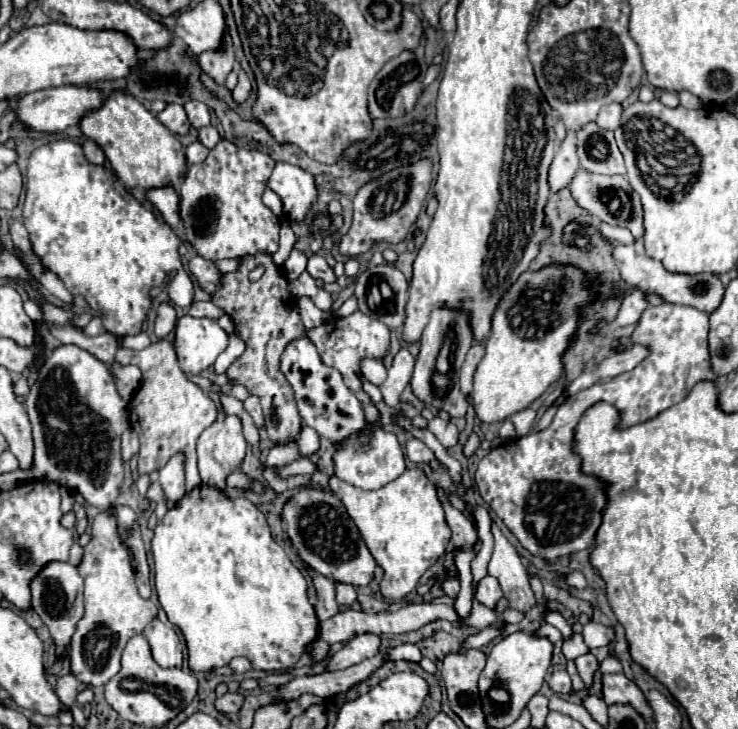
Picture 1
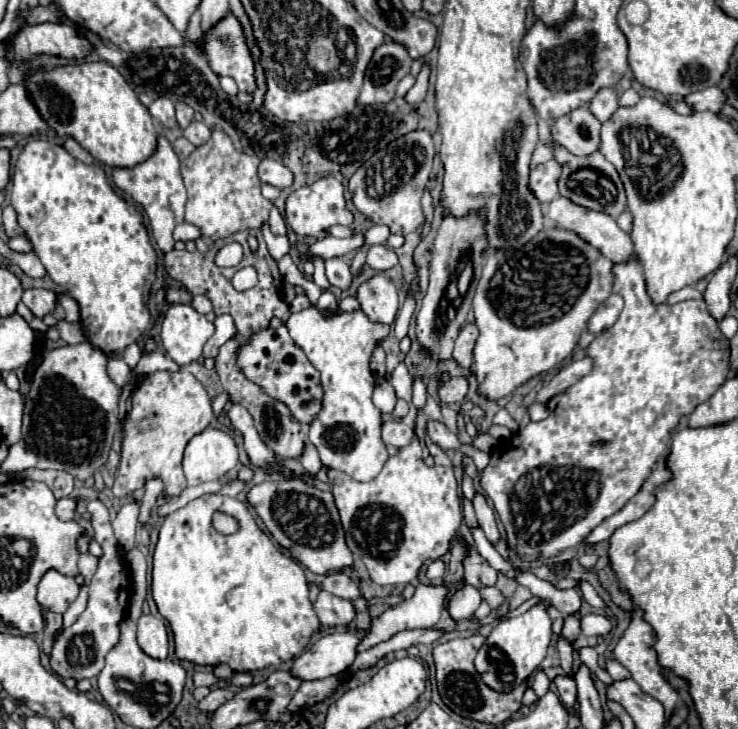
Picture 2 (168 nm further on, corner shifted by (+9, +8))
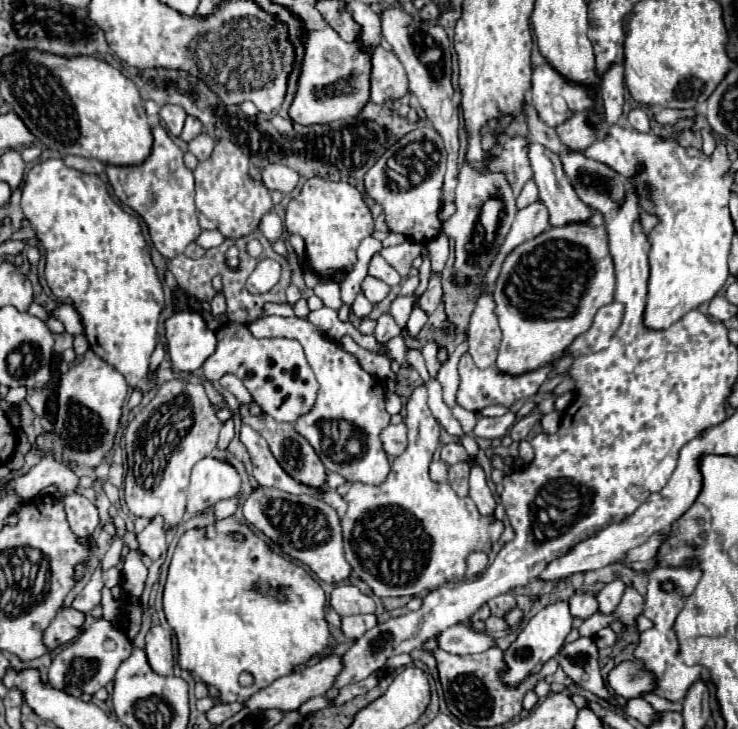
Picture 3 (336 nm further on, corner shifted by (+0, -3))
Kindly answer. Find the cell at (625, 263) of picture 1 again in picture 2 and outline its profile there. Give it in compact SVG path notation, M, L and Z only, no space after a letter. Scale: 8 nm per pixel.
M558 197L558 199L554 199L550 203L548 217L556 223L558 229L576 233L578 237L582 237L586 243L590 243L592 247L596 247L600 253L604 253L604 257L608 257L614 263L628 263L628 261L636 261L638 259L630 235L624 233L624 231L620 231L620 227L616 225L616 221L612 217L608 217L606 213L596 213L596 211L584 209L580 205L572 205L572 201L568 201L566 197Z

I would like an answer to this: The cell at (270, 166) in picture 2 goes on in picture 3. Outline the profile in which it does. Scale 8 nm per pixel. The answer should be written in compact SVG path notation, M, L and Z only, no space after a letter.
M269 164L263 168L261 172L261 180L263 184L269 188L269 190L279 190L283 194L291 192L295 186L297 186L297 172L291 170L289 166L283 166L283 164Z

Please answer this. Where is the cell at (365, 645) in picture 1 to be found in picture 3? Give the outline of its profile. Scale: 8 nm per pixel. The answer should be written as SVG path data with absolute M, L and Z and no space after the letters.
M329 656L329 658L323 658L319 660L317 664L313 666L307 666L299 672L291 672L287 676L281 676L277 678L271 686L259 690L257 694L253 694L251 698L247 698L243 704L251 710L299 710L301 704L305 704L307 700L315 698L315 696L323 696L327 690L329 690L329 684L333 684L333 676L337 676L337 672L341 672L341 656Z

